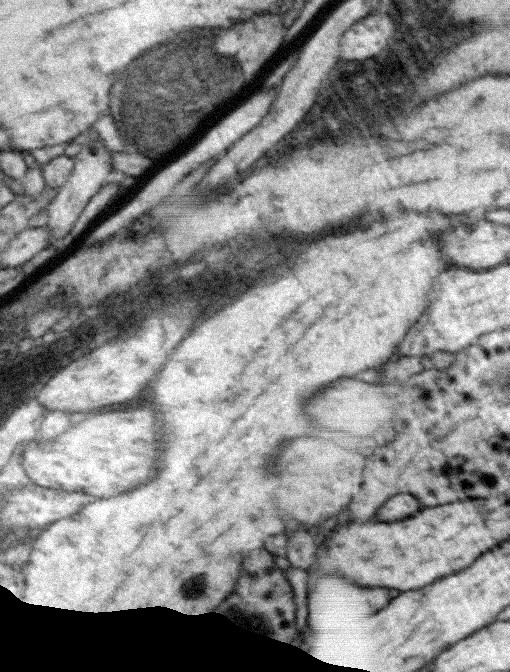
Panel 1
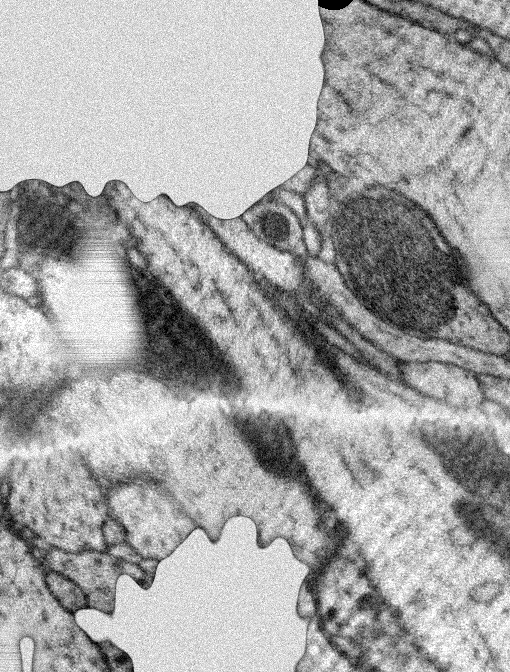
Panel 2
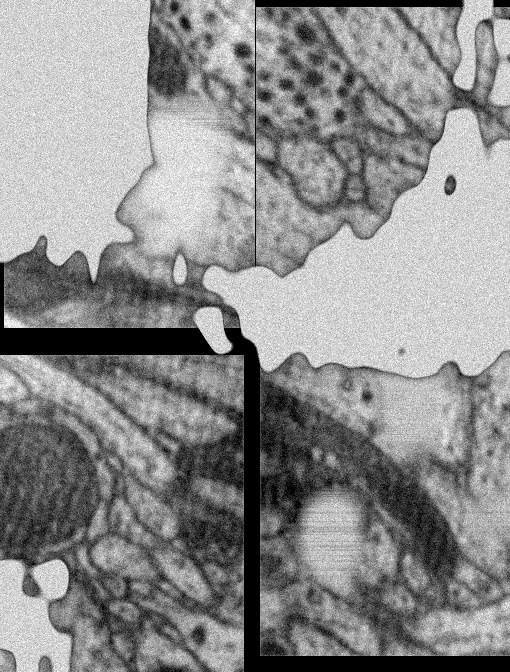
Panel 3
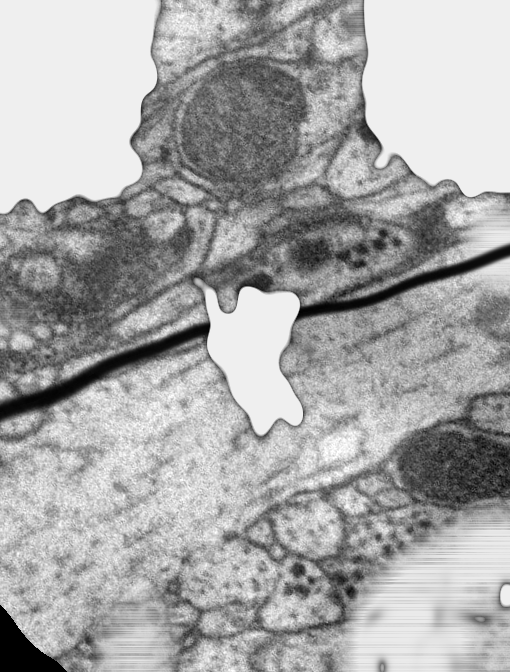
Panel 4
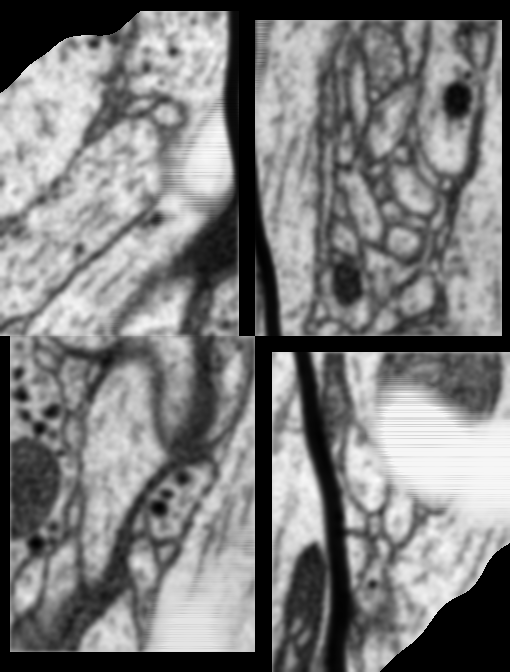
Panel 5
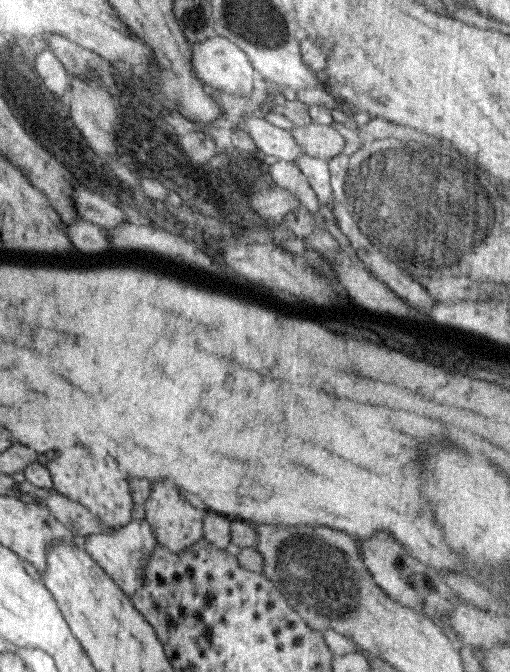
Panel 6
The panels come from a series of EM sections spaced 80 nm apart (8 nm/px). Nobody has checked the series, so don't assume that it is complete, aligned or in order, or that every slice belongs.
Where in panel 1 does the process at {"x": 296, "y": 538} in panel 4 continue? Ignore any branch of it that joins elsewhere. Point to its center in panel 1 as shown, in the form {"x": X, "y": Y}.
{"x": 352, "y": 405}

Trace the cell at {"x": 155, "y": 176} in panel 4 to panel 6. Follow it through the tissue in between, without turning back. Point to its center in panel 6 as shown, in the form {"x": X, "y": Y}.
{"x": 271, "y": 140}

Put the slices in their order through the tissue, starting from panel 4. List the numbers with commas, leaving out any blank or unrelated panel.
4, 6, 3, 1, 2, 5

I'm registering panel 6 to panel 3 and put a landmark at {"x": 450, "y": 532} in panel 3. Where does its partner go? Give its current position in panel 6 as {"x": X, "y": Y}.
{"x": 9, "y": 110}

